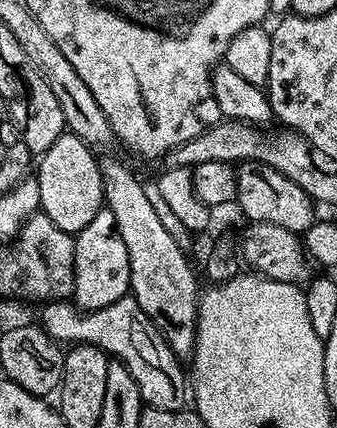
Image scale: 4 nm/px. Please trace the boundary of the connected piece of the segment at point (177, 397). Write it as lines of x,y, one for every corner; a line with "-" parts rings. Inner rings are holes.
131,296
115,300
102,310
82,310
69,300
50,300
40,307
39,325
58,344
100,346
106,354
122,362
139,384
142,403
154,410
180,410
187,402
187,370
182,359
171,352
155,324

